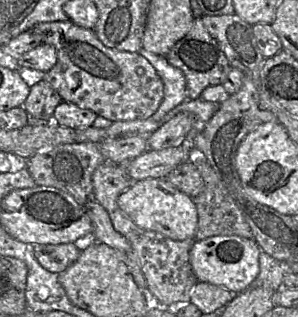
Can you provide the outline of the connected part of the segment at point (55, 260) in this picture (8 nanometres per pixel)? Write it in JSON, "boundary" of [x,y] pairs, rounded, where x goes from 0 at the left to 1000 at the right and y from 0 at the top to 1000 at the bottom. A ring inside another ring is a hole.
{"boundary":[[[279,767],[121,770],[111,776],[114,808],[148,849],[198,864],[255,823]]]}

